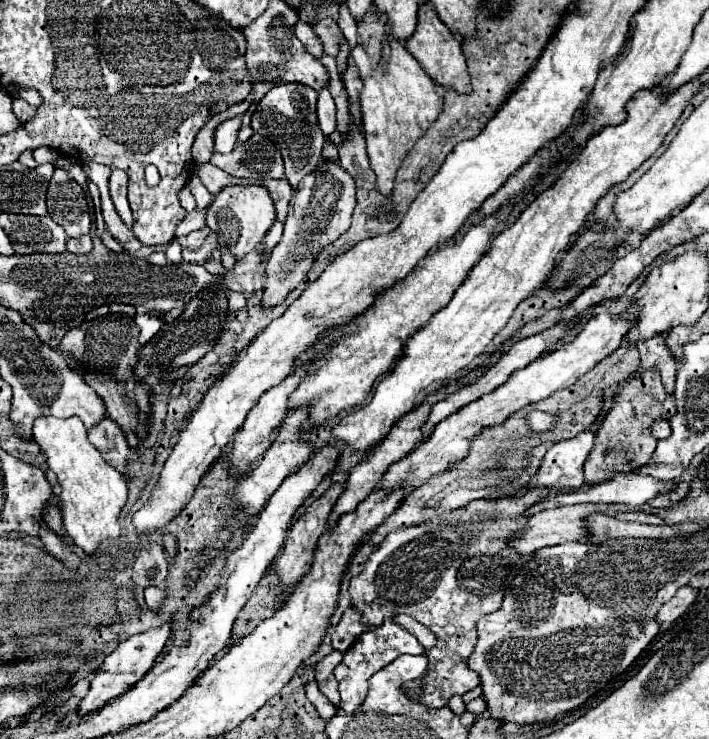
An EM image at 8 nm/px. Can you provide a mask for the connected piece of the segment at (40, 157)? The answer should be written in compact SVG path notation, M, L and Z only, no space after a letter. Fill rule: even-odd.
M46 146L35 148L35 150L33 150L33 157L39 165L44 163L54 163L55 158L58 156L59 153L57 150L53 150L53 148Z

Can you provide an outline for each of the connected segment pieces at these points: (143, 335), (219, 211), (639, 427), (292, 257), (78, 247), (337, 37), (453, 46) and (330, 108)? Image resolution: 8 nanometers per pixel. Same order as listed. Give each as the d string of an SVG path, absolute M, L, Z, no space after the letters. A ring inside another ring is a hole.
M143 312L143 314L135 316L135 324L139 328L139 344L143 346L159 332L159 328L163 326L163 318L157 314L151 314L151 312Z
M227 186L207 206L207 226L217 234L219 246L227 246L229 252L241 260L247 252L253 252L263 236L275 222L275 206L265 186Z
M656 368L641 370L637 376L623 380L619 384L619 396L613 398L613 408L607 412L595 434L595 448L585 462L585 484L599 484L617 472L633 472L635 468L647 464L657 446L651 426L655 420L669 420L673 414L677 414L675 397L665 392Z
M321 160L313 174L301 180L301 186L291 196L289 214L281 242L273 248L267 260L267 284L263 290L263 306L277 306L285 296L307 276L315 256L329 242L337 240L351 226L355 208L355 182L337 160Z
M89 234L79 236L79 238L69 238L67 250L69 252L79 252L79 254L89 253L93 248L93 242Z
M323 18L323 20L319 20L319 22L313 24L313 32L315 32L315 34L321 38L321 42L323 42L323 54L327 54L327 56L337 56L337 52L339 52L339 42L343 40L337 22L331 20L331 18Z
M421 4L419 6L419 20L417 20L417 28L413 32L411 38L405 40L407 50L415 56L415 60L421 64L421 68L441 86L453 86L457 92L467 92L471 90L469 86L469 72L467 72L467 64L465 64L465 56L461 52L461 42L457 40L457 36L445 26L445 22L441 22L441 18L437 16L437 12L431 8L431 4Z
M321 88L319 90L317 118L319 118L319 126L321 126L323 134L329 136L335 130L335 102L333 102L331 92L327 88Z

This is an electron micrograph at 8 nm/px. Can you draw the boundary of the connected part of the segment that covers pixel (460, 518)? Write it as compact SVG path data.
M529 490L523 498L473 500L469 506L457 508L449 516L445 516L441 520L441 530L427 530L419 538L417 538L419 528L405 528L405 530L391 532L385 538L385 542L381 542L381 546L371 552L363 572L351 578L351 584L349 584L351 602L355 608L361 610L365 622L377 624L397 614L409 614L411 618L427 626L437 636L435 646L425 650L429 658L429 670L421 684L421 696L413 696L411 700L429 708L443 708L447 706L447 700L451 696L455 694L461 696L479 684L479 676L475 672L469 672L465 664L465 660L469 658L477 642L475 622L483 614L499 610L505 594L505 586L515 578L521 564L525 564L523 556L511 550L505 544L505 540L513 530L519 530L525 524L527 518L523 516L523 510L527 510L547 494L549 494L547 490Z

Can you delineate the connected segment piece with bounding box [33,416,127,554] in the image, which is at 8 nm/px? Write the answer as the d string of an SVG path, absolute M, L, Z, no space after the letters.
M41 416L33 422L33 438L41 446L49 470L57 474L61 484L59 510L63 516L63 526L77 546L87 554L99 552L99 546L107 538L119 536L119 512L127 502L127 482L121 472L117 472L109 462L103 460L101 452L89 442L87 428L81 418L53 418Z

